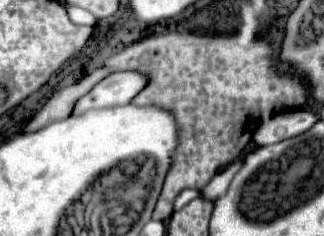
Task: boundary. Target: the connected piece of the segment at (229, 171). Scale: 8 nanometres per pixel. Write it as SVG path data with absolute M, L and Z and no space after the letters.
M237 160L229 165L224 172L216 174L216 178L212 178L212 182L202 190L204 196L210 196L210 198L220 198L220 194L224 194L224 190L228 190L234 174L240 170L242 166L242 160Z

